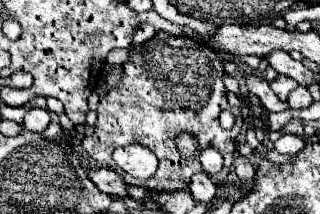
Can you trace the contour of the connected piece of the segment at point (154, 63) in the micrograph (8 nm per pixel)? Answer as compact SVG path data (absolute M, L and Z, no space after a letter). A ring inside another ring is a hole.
M157 32L143 46L131 46L131 56L123 68L123 80L99 102L95 132L83 138L83 148L93 160L97 160L101 166L117 170L127 184L147 186L153 192L183 190L183 186L189 186L191 176L203 170L199 154L207 146L221 153L223 167L229 169L235 160L235 140L241 132L243 120L237 120L231 130L223 130L219 124L219 114L223 110L231 110L231 106L227 102L227 90L221 80L223 60L215 50L191 38L177 38ZM179 130L189 130L199 138L199 150L189 160L181 158L173 144L173 138ZM129 144L141 144L153 150L153 154L159 158L159 168L153 178L142 182L113 164L111 154L115 146Z

